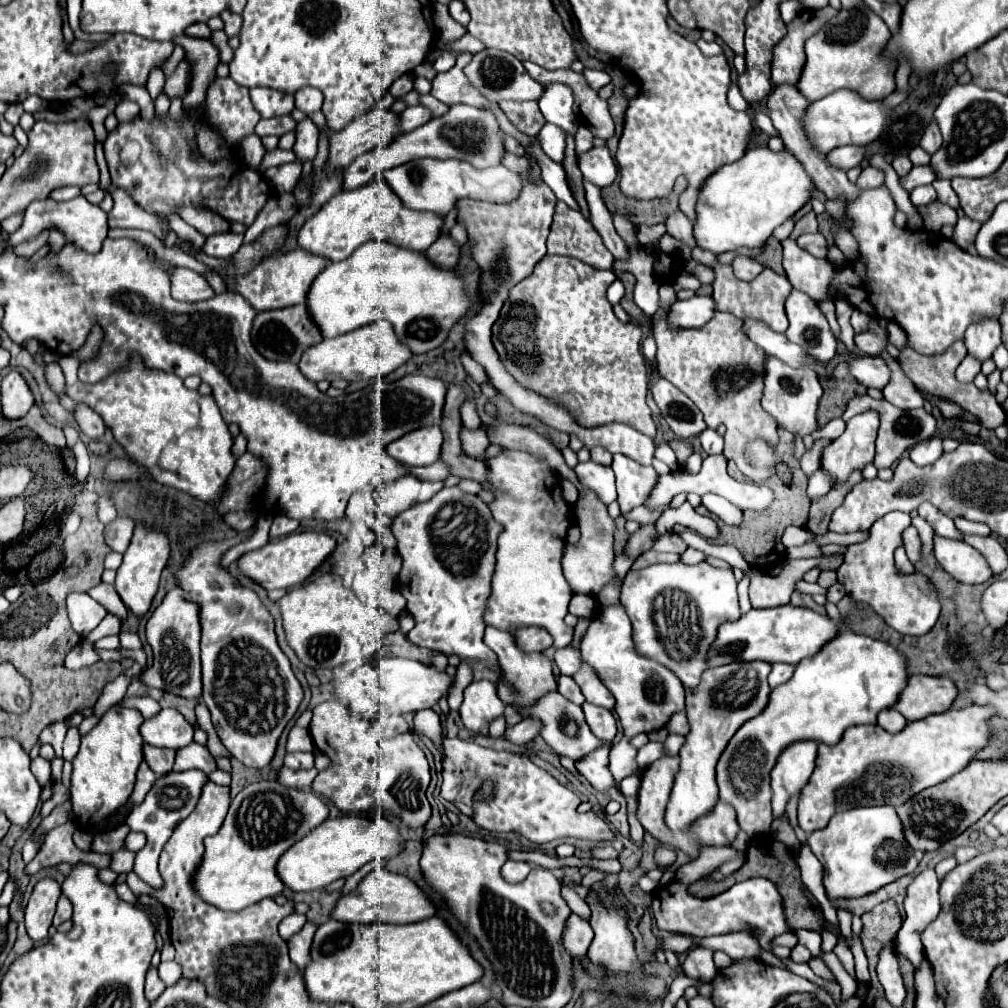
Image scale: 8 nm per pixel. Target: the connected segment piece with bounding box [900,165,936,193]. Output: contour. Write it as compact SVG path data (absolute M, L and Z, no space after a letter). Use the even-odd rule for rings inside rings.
M924 165L924 167L912 167L912 171L908 175L904 175L904 179L900 179L900 185L910 193L914 187L928 185L934 179L936 179L936 175L934 175L934 171L928 165Z

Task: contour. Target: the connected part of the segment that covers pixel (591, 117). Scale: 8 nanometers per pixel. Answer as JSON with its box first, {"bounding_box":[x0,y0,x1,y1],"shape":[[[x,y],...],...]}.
{"bounding_box":[524,63,614,139],"shape":[[[524,63],[526,71],[540,83],[550,83],[550,81],[562,81],[566,85],[572,87],[574,91],[574,101],[576,107],[580,107],[582,117],[592,125],[592,135],[600,137],[600,139],[610,139],[614,135],[614,121],[608,113],[608,103],[604,99],[598,97],[598,93],[594,89],[588,87],[586,79],[572,71],[572,69],[556,69],[556,71],[548,71],[542,69],[534,63]]]}

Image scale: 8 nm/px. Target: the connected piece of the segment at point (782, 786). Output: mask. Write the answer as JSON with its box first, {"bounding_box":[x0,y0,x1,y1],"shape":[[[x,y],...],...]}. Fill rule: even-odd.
{"bounding_box":[772,741,816,817],"shape":[[[798,741],[780,753],[772,769],[772,811],[782,817],[790,797],[798,795],[814,771],[816,741]]]}

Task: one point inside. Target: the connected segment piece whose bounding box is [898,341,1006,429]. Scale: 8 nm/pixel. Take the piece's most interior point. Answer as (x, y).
(934, 375)

